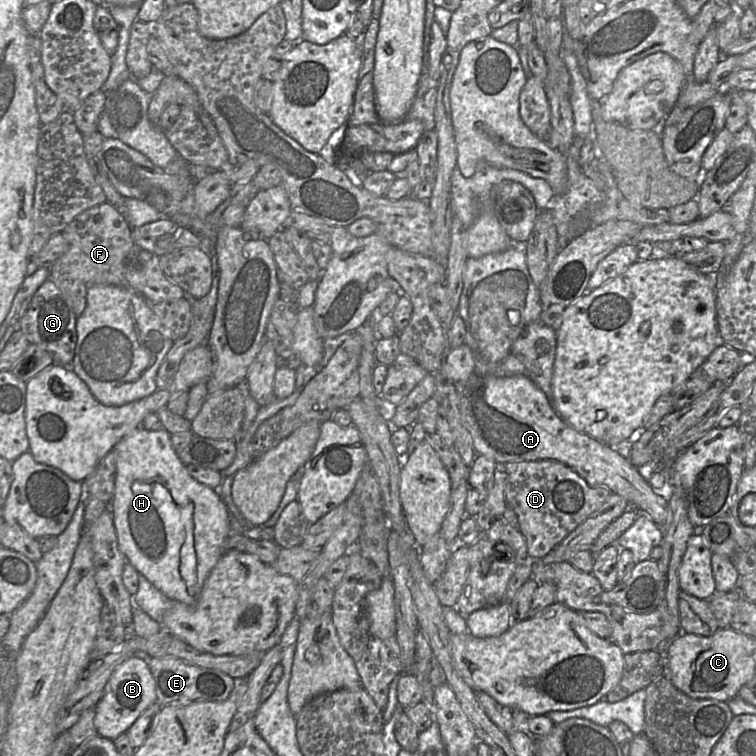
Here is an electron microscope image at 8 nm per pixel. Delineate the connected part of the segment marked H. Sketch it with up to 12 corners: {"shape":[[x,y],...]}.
{"shape":[[164,428],[116,452],[118,546],[194,605],[229,511]]}

